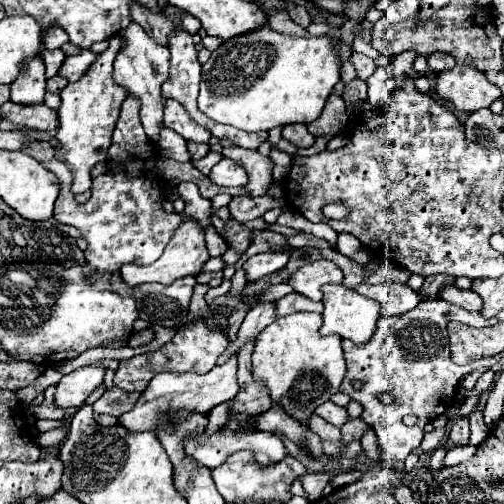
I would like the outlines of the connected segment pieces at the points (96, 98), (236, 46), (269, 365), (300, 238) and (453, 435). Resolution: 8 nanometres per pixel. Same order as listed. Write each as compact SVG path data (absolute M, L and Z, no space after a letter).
M114 35L110 39L110 47L98 55L98 61L92 65L92 71L88 71L84 79L68 83L62 91L62 105L58 109L58 129L54 131L54 139L58 141L54 157L62 161L74 177L70 191L88 191L92 187L90 171L94 169L94 165L106 163L106 155L112 145L112 131L118 121L118 111L128 95L124 93L124 87L116 85L112 79L116 47L120 47L120 39L116 39Z
M264 25L224 41L202 65L198 107L210 119L244 131L270 131L276 125L310 123L320 117L334 85L340 81L340 61L330 35L292 37Z
M304 311L278 317L264 331L260 331L252 353L254 379L264 381L272 401L280 403L290 417L302 421L304 425L308 425L308 417L314 409L340 389L346 371L340 335L322 337L318 333L320 325L322 315L318 313Z
M296 233L296 235L290 235L290 237L286 237L286 241L288 241L288 245L290 247L330 247L324 239L318 239L318 237L314 237L314 235L310 235L310 233Z
M460 417L460 419L454 421L446 443L448 443L450 447L468 445L468 437L470 437L470 423L468 423L468 417Z

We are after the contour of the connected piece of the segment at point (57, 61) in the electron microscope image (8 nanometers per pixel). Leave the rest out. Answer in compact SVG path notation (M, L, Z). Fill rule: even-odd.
M44 49L40 55L42 55L42 59L44 59L46 79L48 80L54 77L54 75L58 75L58 71L60 71L66 55L64 55L60 49Z

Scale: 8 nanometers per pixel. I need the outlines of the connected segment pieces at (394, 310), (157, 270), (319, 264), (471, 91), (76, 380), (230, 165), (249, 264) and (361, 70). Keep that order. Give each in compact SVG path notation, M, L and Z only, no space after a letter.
M386 281L380 285L362 283L356 289L362 295L378 301L382 315L402 315L402 313L412 311L420 303L418 291L410 289L404 283L394 283L394 281Z
M188 221L188 223L180 223L180 227L174 231L170 243L166 245L162 257L158 261L154 261L152 265L144 265L144 267L134 267L130 269L130 265L124 265L120 269L120 275L122 279L128 283L128 285L142 285L142 283L162 283L162 285L172 285L176 279L182 279L182 277L196 277L202 273L202 267L204 263L210 259L210 253L206 249L206 241L204 241L204 229L198 227L198 223L194 221Z
M320 259L320 261L314 261L314 263L300 267L290 277L288 283L294 287L296 293L302 293L312 301L320 301L322 299L320 287L326 283L340 283L342 279L344 279L344 273L336 263Z
M458 63L454 69L442 71L436 81L436 93L466 113L490 107L494 99L502 97L500 89L470 63Z
M84 365L70 375L64 375L56 385L54 403L58 407L80 407L86 397L104 383L106 367L102 365Z
M226 157L218 165L212 167L208 177L218 187L240 187L240 185L246 185L248 181L246 171L236 161L226 159Z
M258 253L250 257L244 265L248 281L258 281L264 275L272 275L280 271L288 263L290 253Z
M354 51L352 57L350 57L350 61L354 63L356 73L358 73L360 79L368 79L368 77L376 71L376 63L374 63L374 59L370 59L370 57L362 55L362 53L356 53L356 51Z

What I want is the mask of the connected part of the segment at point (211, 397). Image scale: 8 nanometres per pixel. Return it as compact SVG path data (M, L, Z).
M236 353L228 357L226 363L216 365L214 369L210 369L208 373L200 375L200 373L158 373L148 387L144 389L142 397L138 399L136 407L128 413L124 413L118 421L120 425L128 427L130 431L152 431L156 429L156 423L160 417L172 417L178 409L188 409L188 411L196 411L196 413L210 413L216 405L230 401L238 395L240 385L236 379Z

